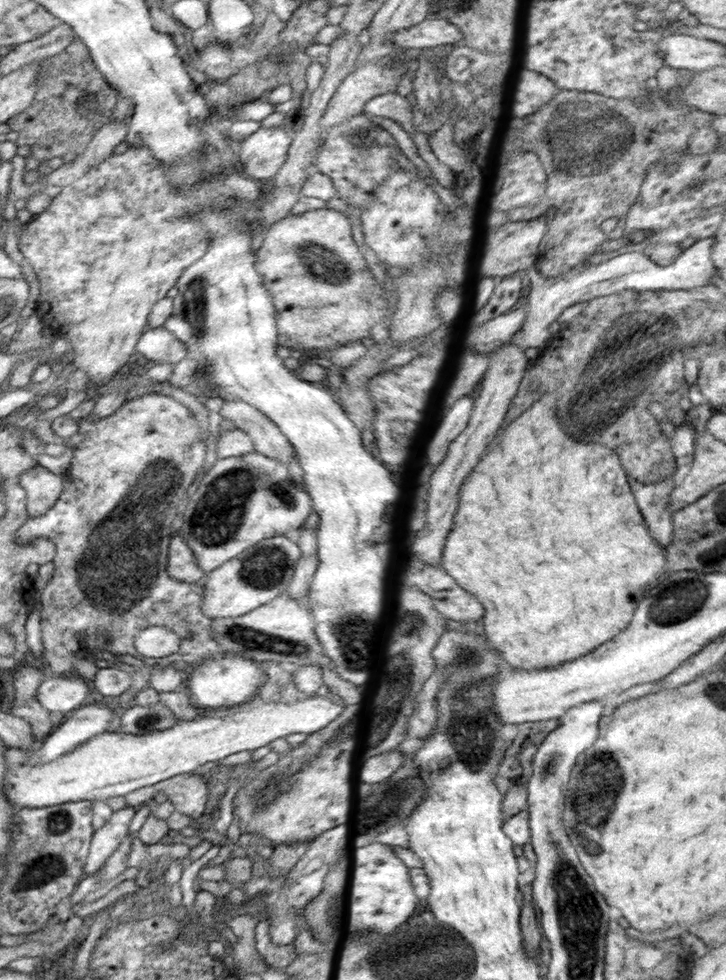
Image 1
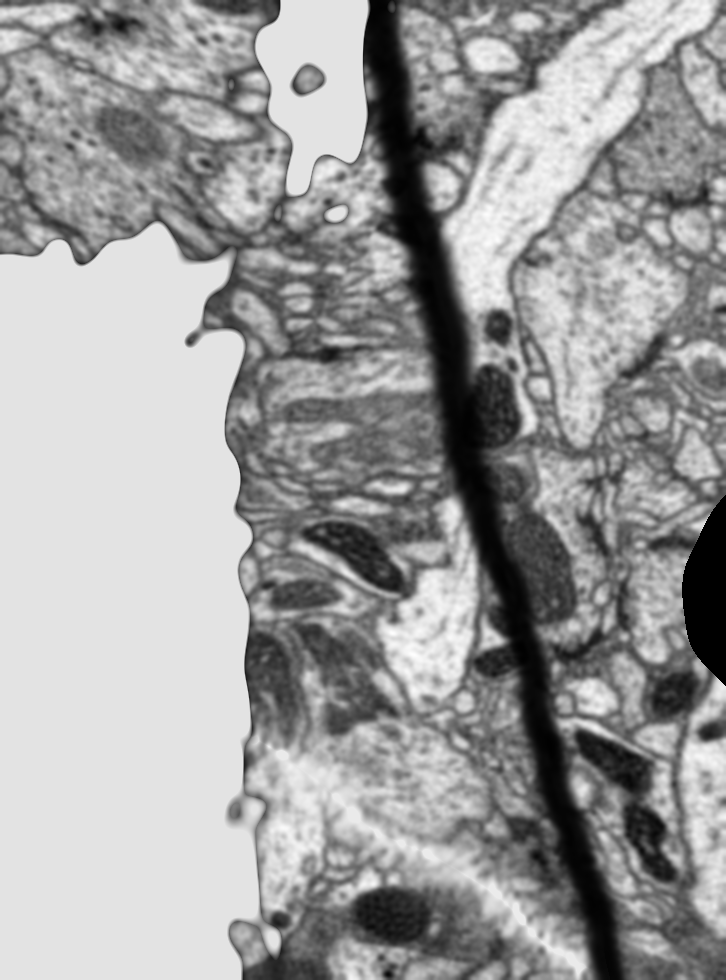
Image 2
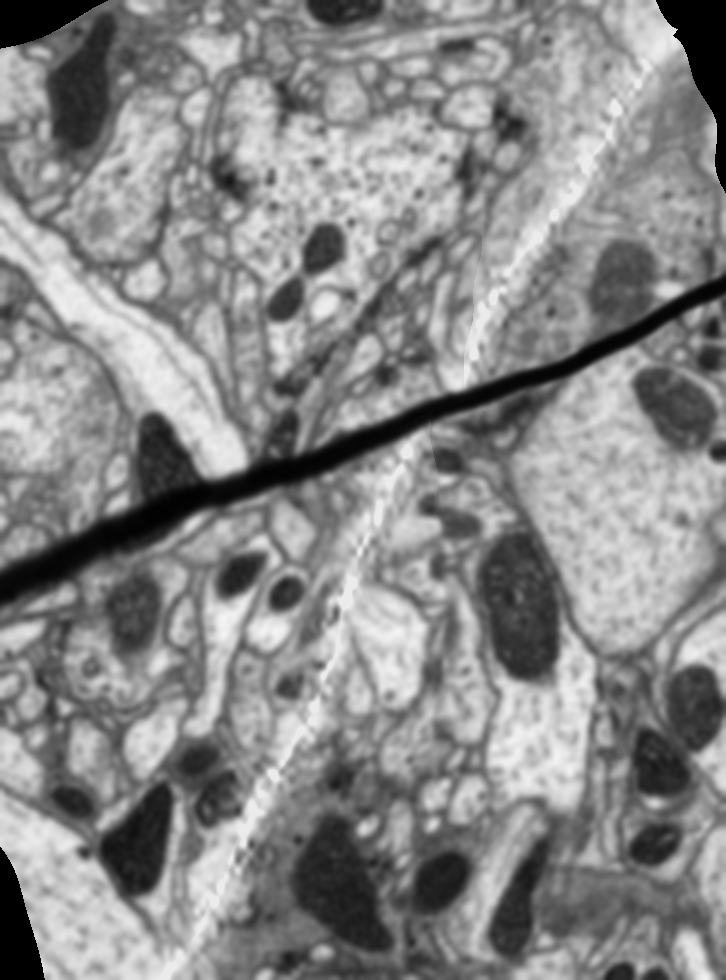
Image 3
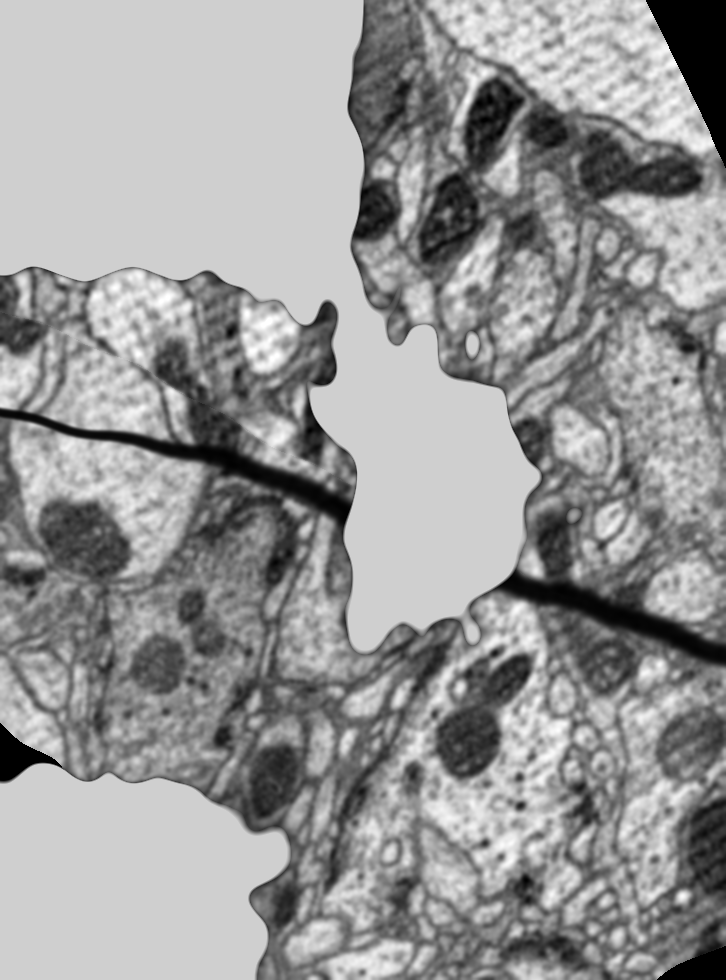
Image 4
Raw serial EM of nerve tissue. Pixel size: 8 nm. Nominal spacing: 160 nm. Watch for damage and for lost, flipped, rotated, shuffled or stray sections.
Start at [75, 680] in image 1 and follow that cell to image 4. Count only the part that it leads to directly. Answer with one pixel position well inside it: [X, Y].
[458, 301]

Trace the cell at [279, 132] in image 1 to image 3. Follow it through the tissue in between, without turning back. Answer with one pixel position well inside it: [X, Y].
[145, 281]

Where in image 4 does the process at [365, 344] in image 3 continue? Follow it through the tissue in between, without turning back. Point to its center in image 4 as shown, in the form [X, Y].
[364, 704]

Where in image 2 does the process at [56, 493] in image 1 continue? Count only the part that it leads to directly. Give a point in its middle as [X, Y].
[610, 528]

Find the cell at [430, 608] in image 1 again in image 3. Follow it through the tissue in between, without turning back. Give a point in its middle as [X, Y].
[449, 689]

